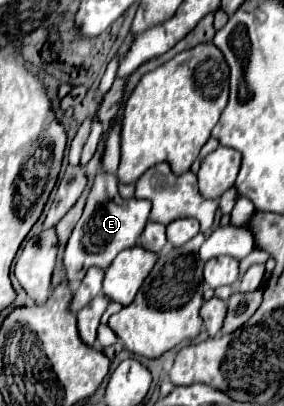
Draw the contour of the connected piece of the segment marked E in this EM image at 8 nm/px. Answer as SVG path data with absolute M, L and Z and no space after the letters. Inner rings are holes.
M99 171L87 197L83 215L65 245L63 263L67 267L67 279L71 283L79 283L85 277L87 269L93 265L99 269L107 269L125 247L131 247L139 241L149 221L149 209L151 203L147 199L123 199L117 191L115 175L103 175L103 171Z

